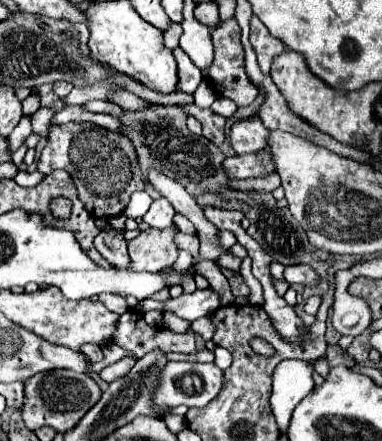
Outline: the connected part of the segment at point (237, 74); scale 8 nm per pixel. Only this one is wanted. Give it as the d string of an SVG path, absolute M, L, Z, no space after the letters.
M229 18L225 22L219 22L211 30L211 38L213 38L213 46L215 46L215 58L213 58L213 64L203 72L203 78L213 86L217 96L229 98L237 106L249 106L255 100L255 96L259 94L259 88L249 80L249 76L245 72L245 50L241 44L241 30L239 30L237 20Z

